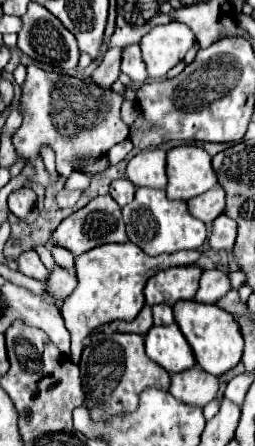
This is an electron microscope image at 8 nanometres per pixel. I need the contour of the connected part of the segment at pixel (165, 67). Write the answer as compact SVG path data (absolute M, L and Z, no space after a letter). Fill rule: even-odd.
M169 21L167 25L153 27L141 41L143 61L151 79L165 79L167 71L183 61L185 53L195 43L193 31L179 21Z

